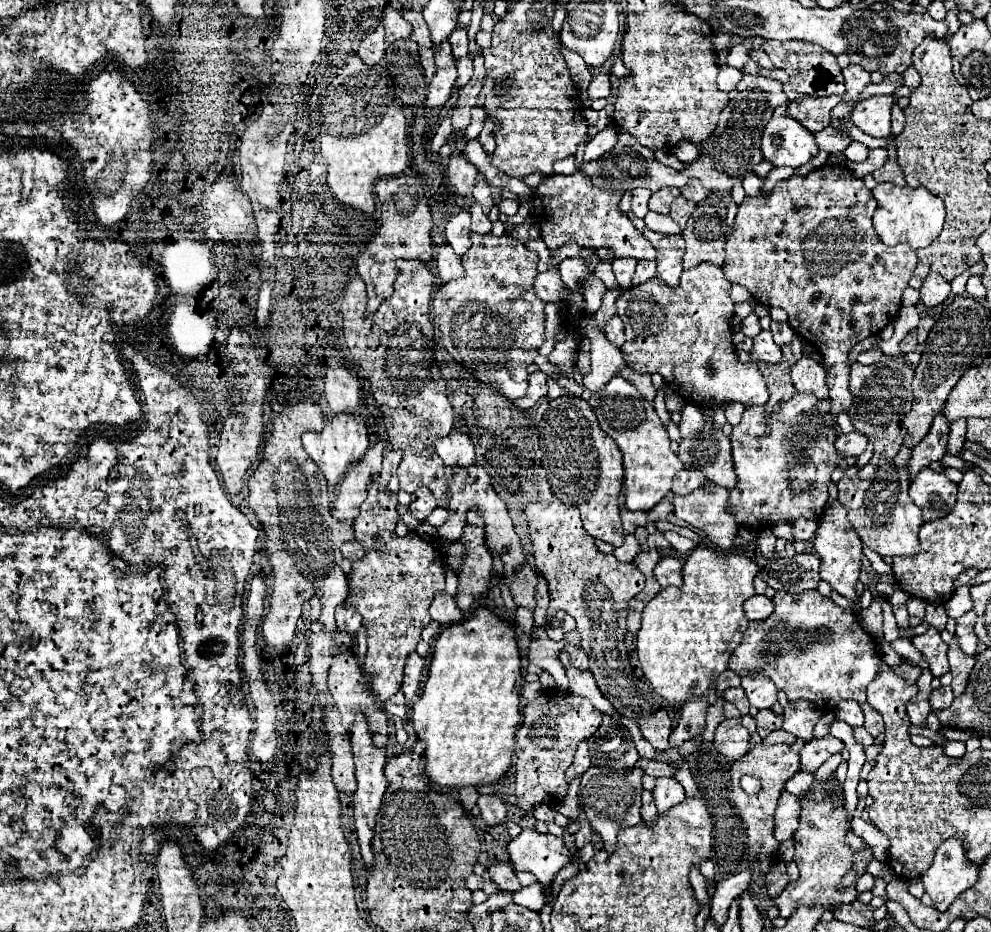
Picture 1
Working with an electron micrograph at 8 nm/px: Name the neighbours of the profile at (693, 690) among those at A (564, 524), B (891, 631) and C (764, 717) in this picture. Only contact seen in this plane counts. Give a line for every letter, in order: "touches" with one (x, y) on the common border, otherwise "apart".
A: touches (652, 689)
B: apart
C: apart

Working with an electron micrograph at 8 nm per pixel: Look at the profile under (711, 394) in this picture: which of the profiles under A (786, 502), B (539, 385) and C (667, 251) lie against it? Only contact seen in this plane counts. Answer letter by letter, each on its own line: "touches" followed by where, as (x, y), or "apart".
A: touches (755, 406)
B: apart
C: touches (670, 285)

